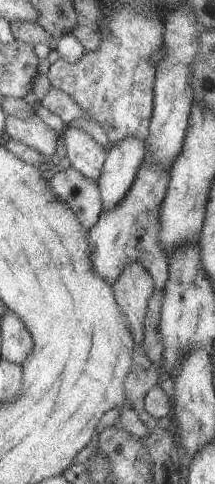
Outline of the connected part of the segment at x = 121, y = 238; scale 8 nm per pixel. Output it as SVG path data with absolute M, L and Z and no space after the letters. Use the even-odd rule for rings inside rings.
M143 160L134 178L134 183L122 198L122 201L119 201L118 205L115 205L112 209L104 210L100 214L99 220L88 230L91 249L90 259L93 268L100 277L106 278L111 286L120 277L126 265L138 259L138 262L150 272L155 287L162 291L165 288L169 274L169 255L159 236L161 232L159 211L163 199L166 197L170 179L171 169L166 164Z

